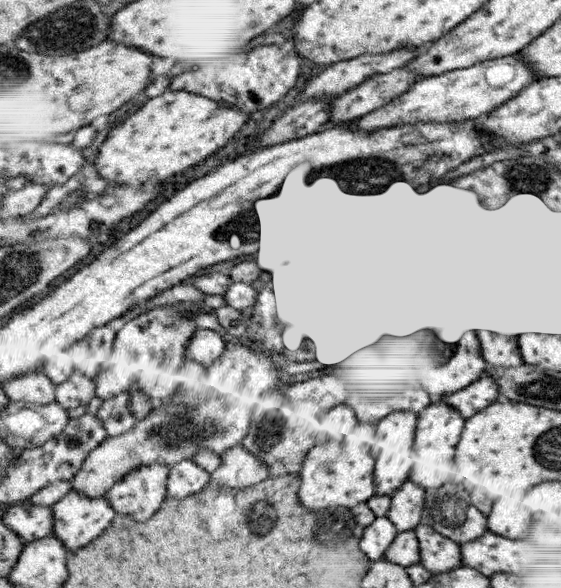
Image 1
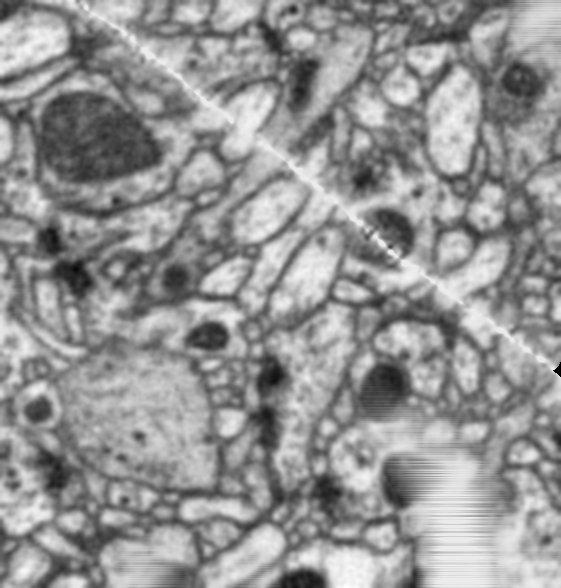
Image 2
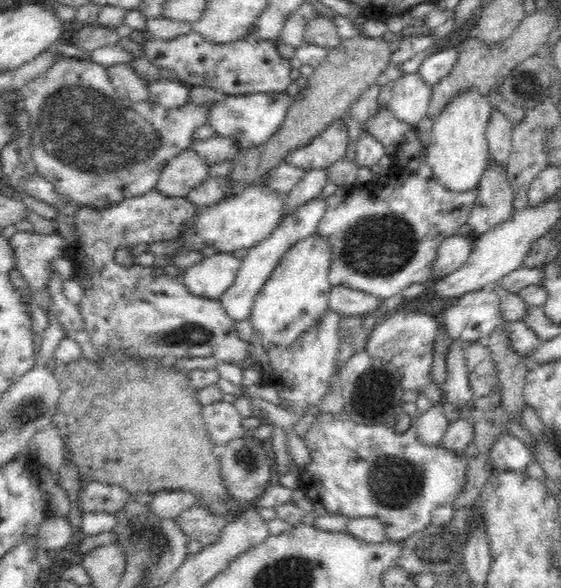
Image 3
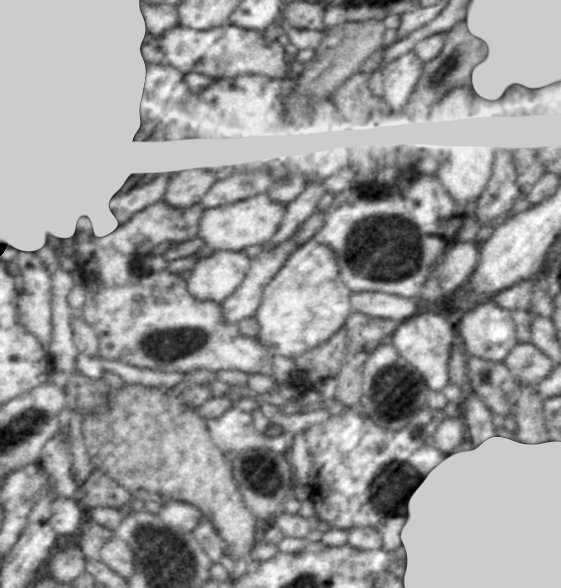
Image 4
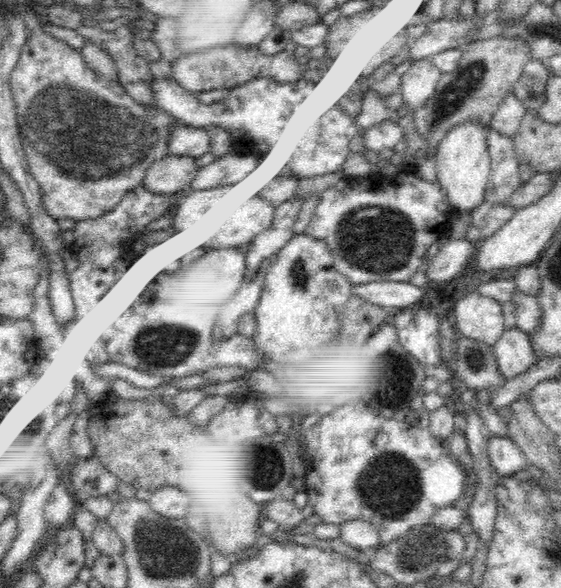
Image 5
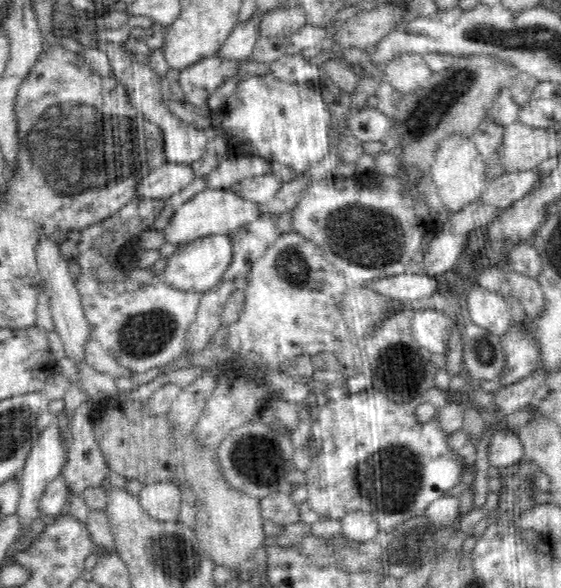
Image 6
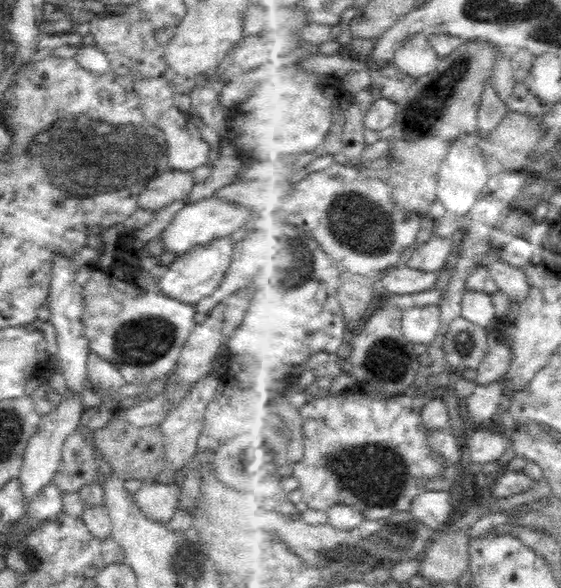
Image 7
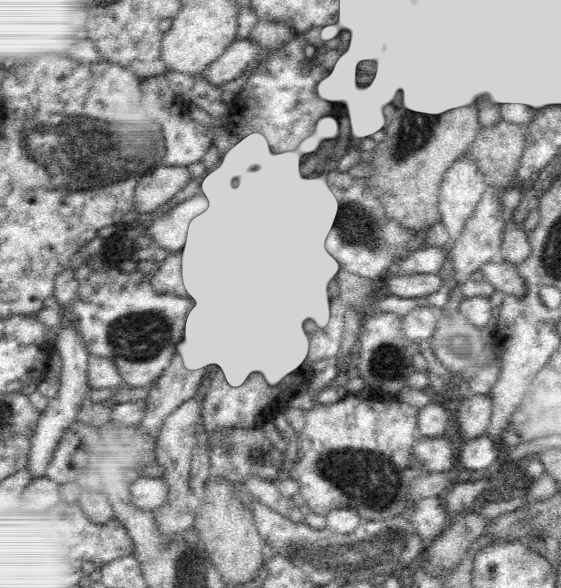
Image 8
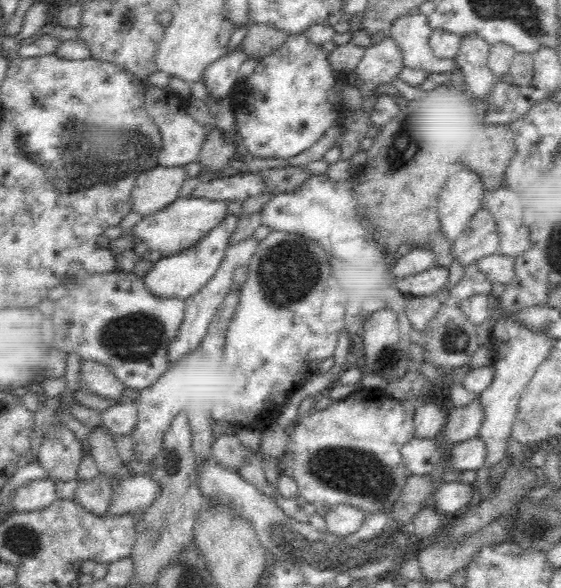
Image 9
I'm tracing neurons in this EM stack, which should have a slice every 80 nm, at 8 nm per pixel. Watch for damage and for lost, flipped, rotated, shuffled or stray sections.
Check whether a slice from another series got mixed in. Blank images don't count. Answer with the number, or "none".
1

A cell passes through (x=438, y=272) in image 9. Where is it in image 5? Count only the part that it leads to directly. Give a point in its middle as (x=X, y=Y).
(x=394, y=295)

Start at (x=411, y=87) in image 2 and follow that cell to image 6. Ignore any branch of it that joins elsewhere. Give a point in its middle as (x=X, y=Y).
(x=408, y=72)

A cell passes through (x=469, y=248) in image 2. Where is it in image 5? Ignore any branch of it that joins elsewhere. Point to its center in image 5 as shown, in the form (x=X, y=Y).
(x=445, y=266)

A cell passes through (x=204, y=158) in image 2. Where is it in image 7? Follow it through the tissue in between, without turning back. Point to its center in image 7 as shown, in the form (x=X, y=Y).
(x=168, y=187)

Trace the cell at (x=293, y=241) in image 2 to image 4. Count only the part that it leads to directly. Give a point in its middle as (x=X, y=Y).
(x=244, y=303)

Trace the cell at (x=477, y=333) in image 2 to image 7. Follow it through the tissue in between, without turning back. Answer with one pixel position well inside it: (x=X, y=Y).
(x=476, y=306)

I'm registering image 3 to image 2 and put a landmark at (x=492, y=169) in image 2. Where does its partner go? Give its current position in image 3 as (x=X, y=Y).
(x=497, y=175)

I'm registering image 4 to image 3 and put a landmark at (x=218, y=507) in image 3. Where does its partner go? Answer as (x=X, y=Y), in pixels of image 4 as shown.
(x=233, y=529)

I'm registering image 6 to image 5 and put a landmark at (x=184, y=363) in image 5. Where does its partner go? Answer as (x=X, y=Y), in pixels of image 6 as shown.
(x=170, y=350)

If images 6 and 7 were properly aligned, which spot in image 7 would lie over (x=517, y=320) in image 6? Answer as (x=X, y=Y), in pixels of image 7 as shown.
(x=504, y=318)

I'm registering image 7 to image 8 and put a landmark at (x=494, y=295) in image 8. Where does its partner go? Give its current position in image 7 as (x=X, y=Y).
(x=494, y=289)

